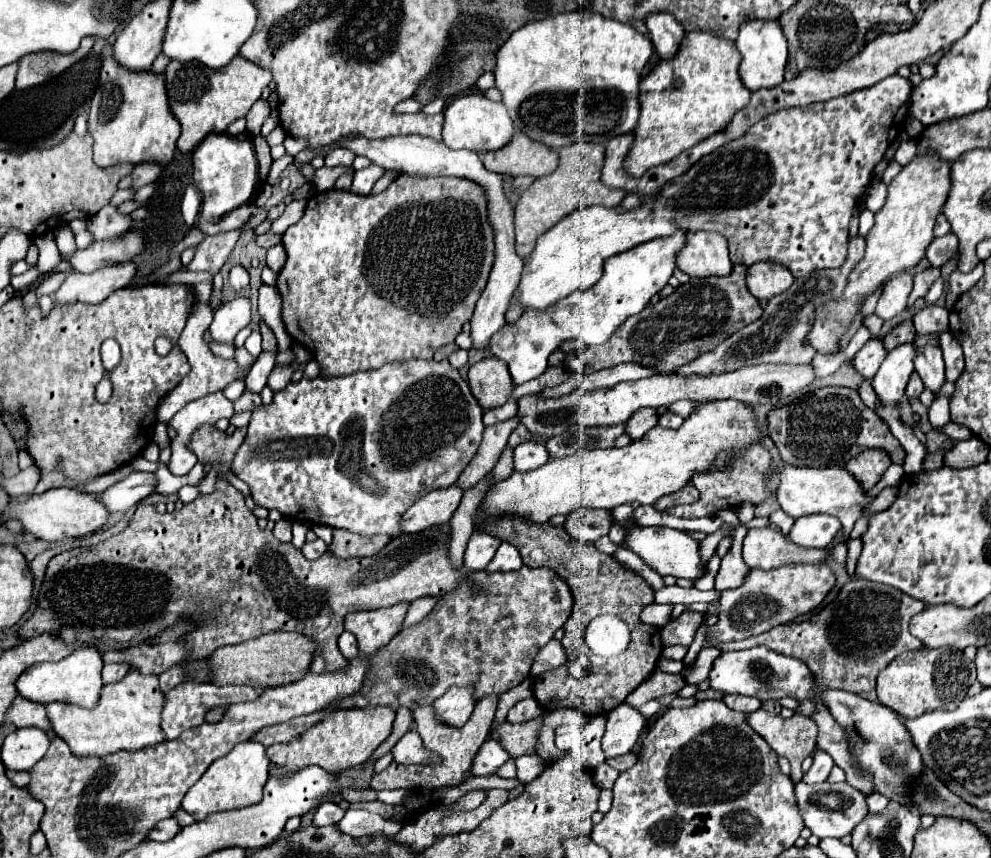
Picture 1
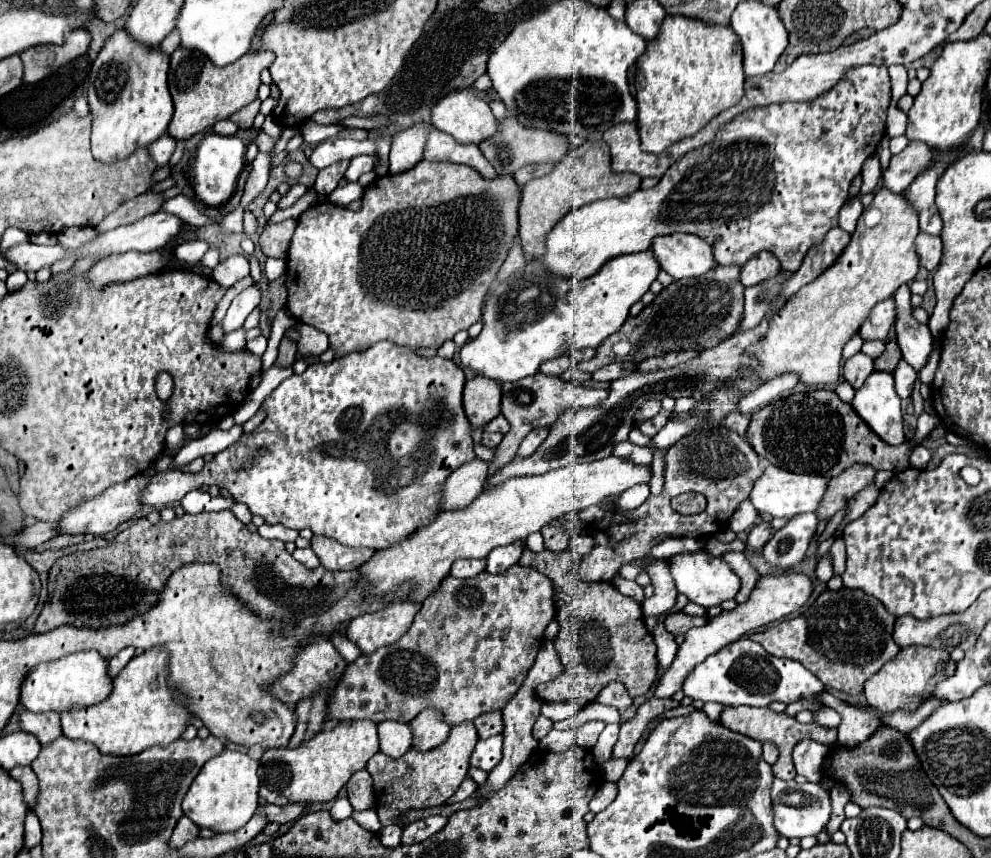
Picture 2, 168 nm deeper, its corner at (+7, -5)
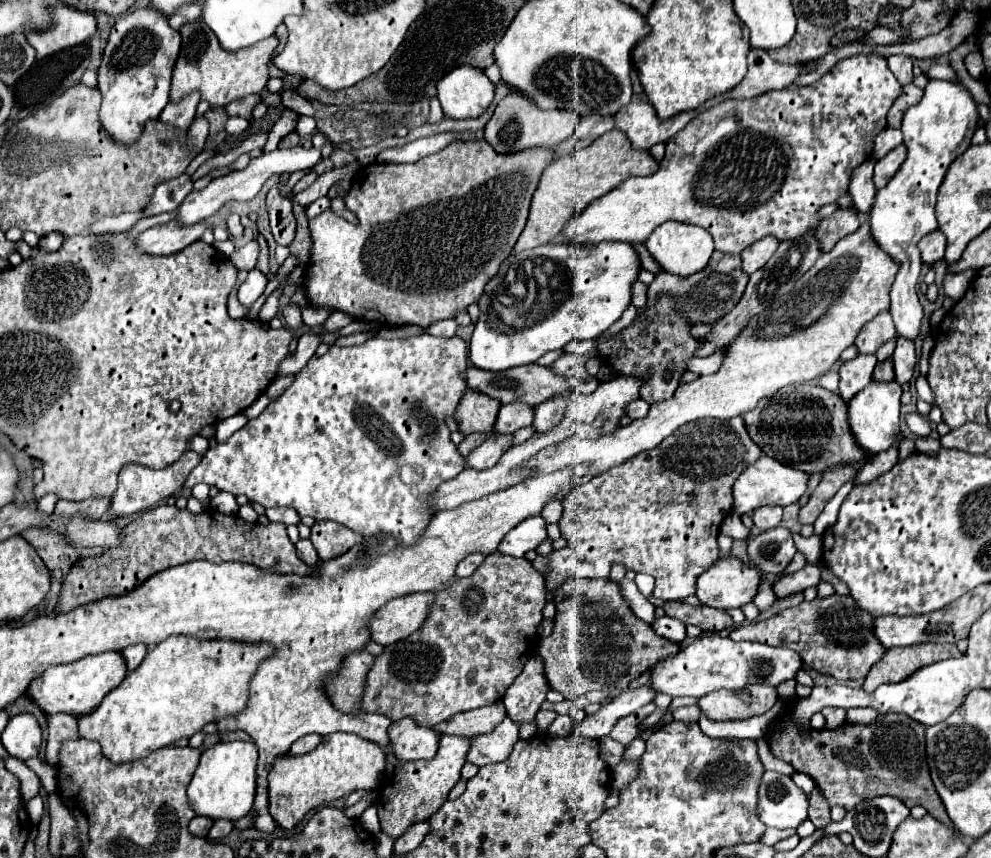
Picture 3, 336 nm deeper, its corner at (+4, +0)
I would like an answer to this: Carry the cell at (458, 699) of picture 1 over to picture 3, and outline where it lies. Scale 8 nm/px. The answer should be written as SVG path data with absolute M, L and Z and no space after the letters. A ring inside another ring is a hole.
M407 716L397 720L389 728L393 736L391 752L401 760L431 760L439 748L439 736L433 728L419 726L415 718Z

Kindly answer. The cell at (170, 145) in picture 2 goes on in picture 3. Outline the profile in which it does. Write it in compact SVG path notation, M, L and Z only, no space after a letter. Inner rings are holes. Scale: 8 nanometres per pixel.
M191 94L185 102L179 104L169 104L163 112L161 112L161 122L175 128L175 130L187 130L195 118L195 108L199 104L197 94Z

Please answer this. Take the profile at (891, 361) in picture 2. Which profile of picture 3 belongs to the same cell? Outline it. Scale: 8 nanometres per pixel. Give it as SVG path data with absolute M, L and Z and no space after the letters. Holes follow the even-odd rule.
M885 360L885 362L879 362L875 366L875 372L873 372L873 378L877 380L893 380L895 372L893 372L893 362L891 360Z

